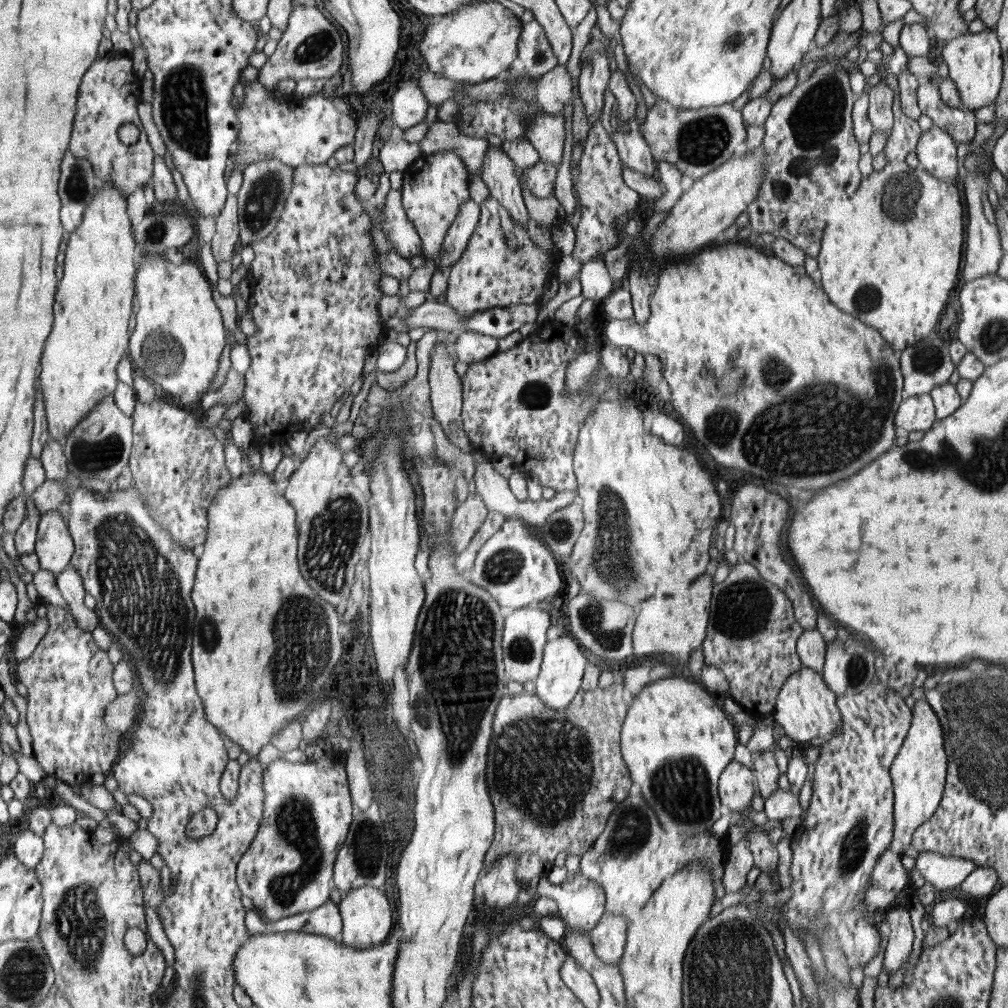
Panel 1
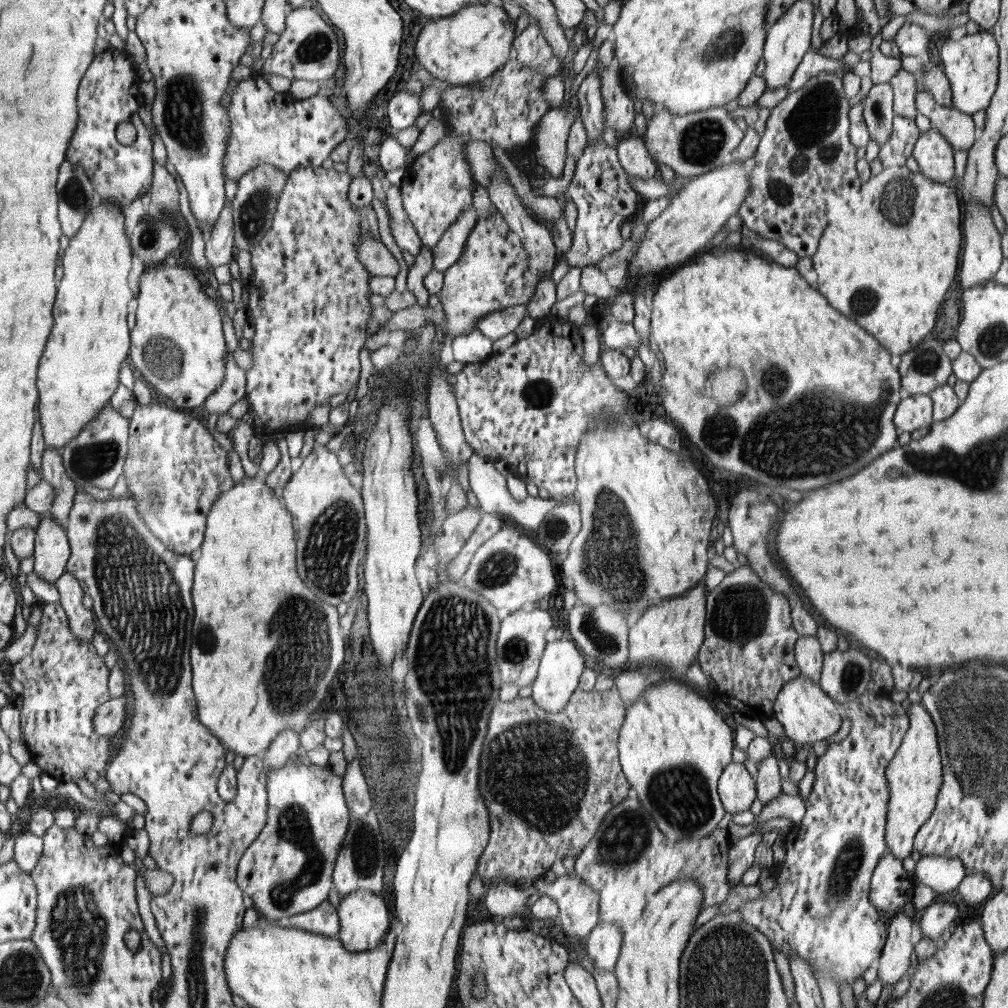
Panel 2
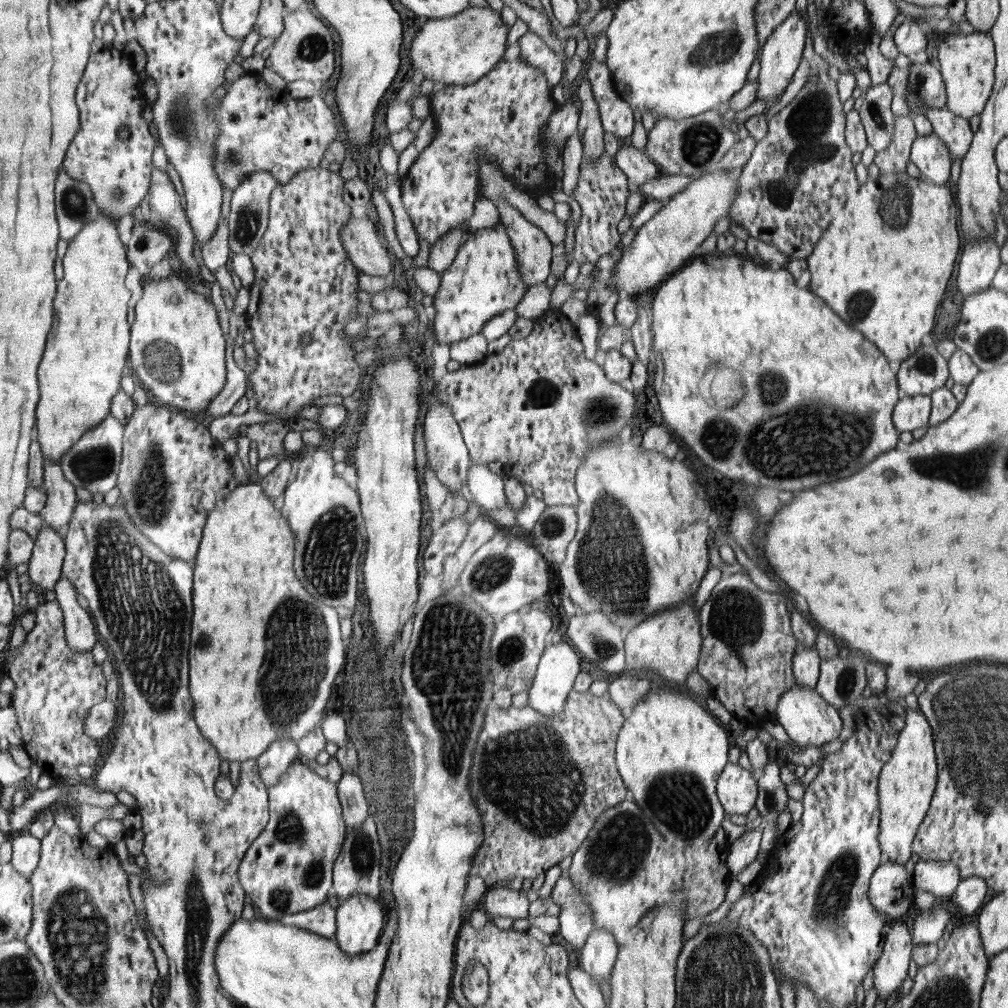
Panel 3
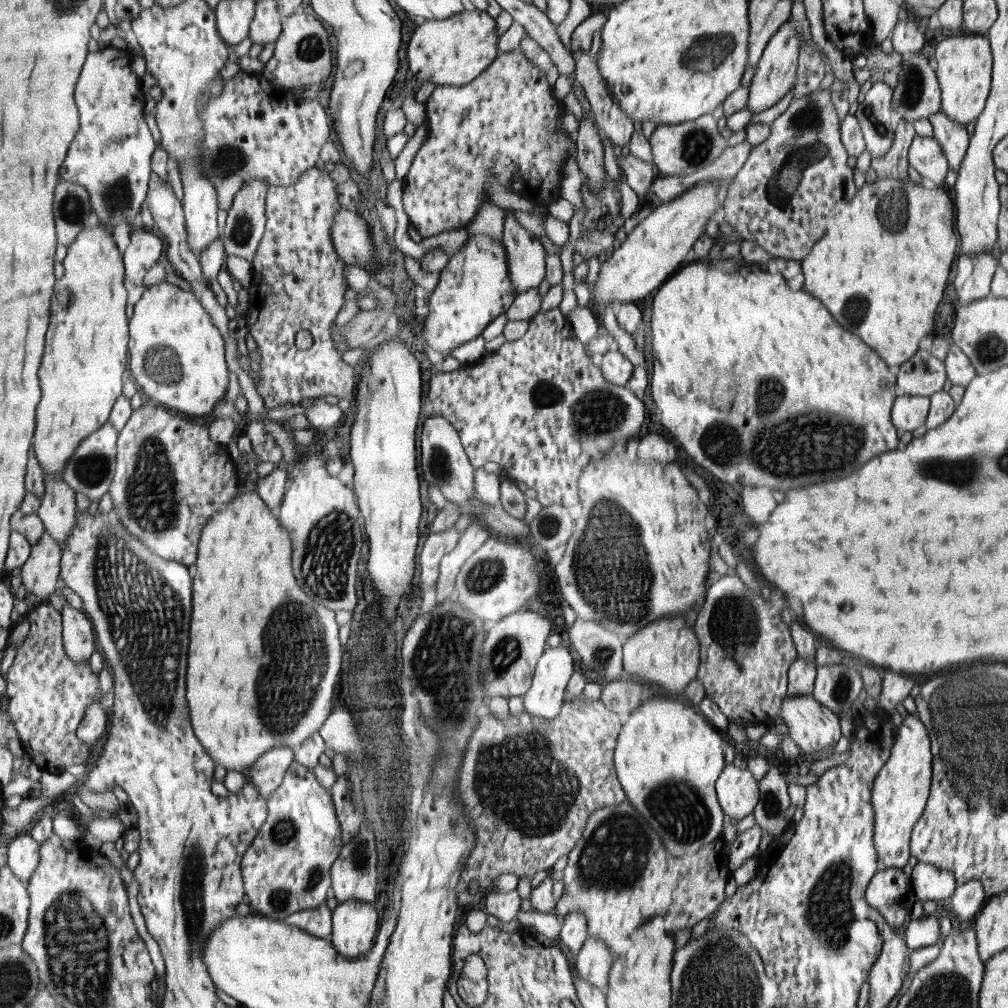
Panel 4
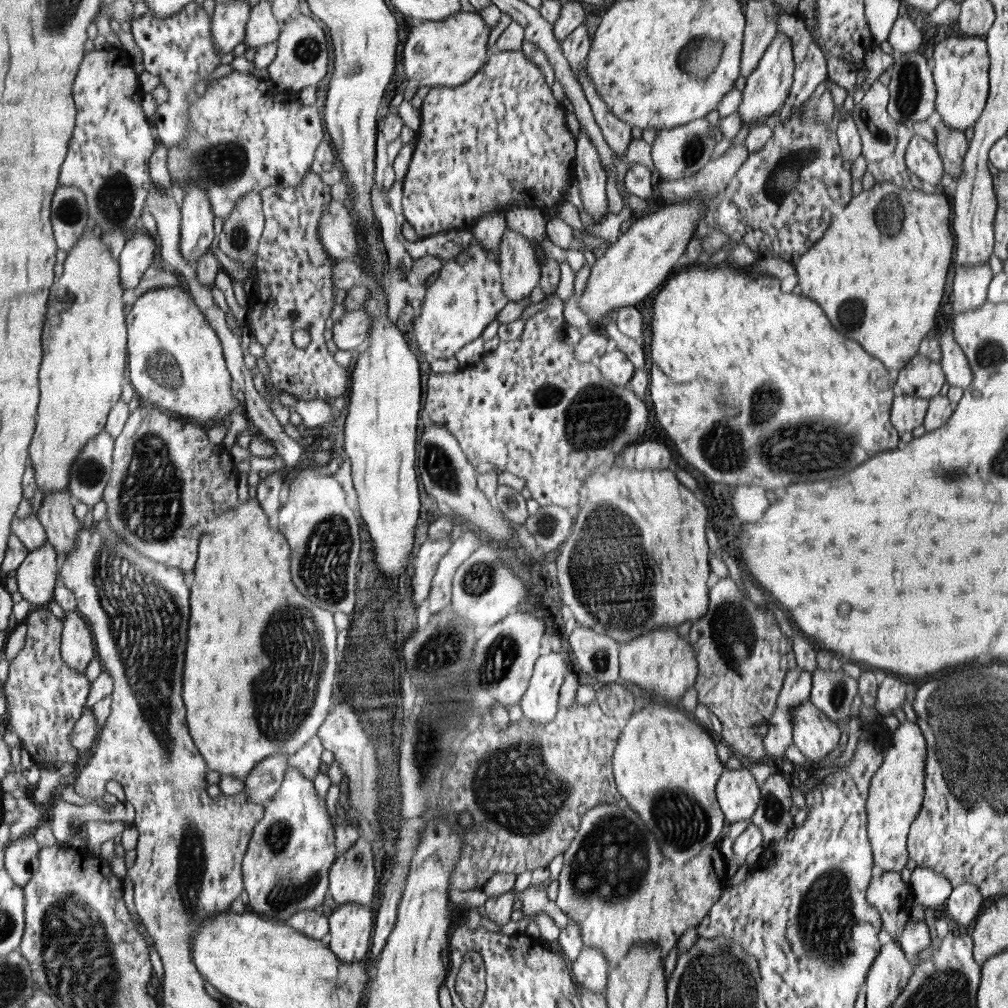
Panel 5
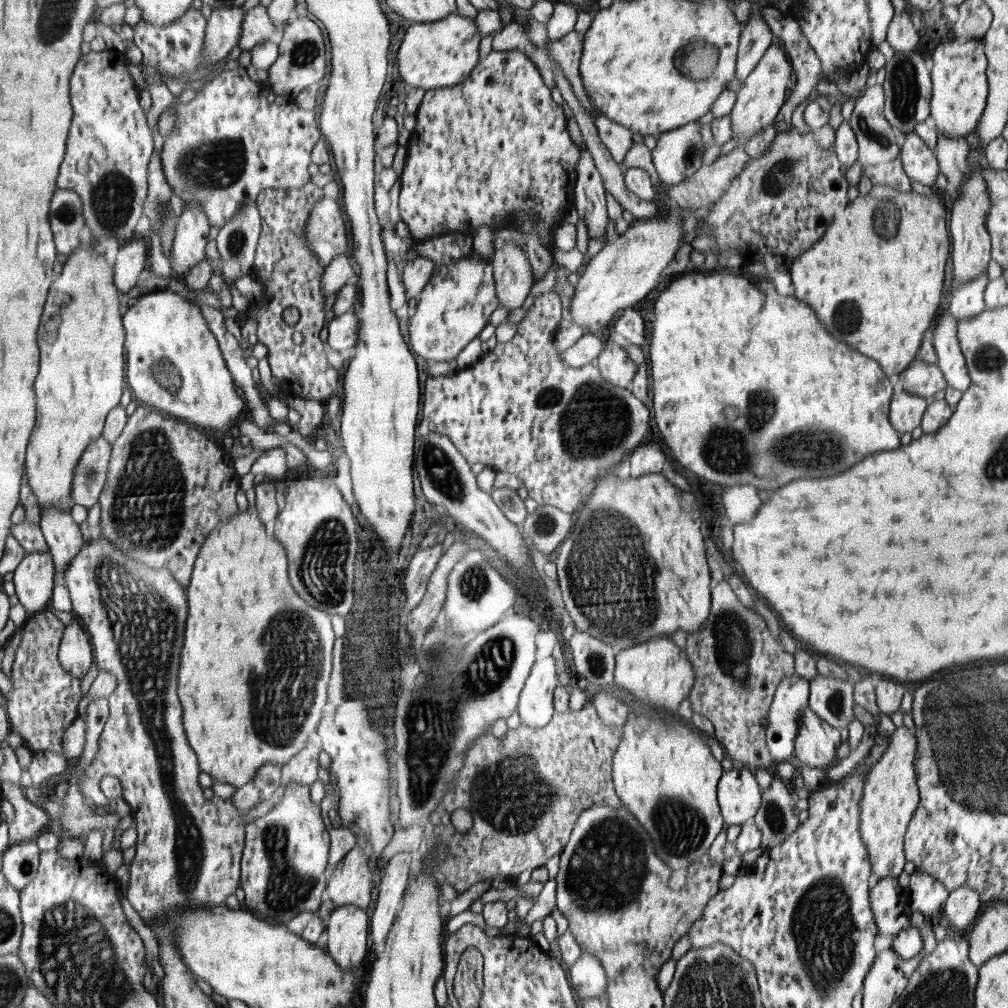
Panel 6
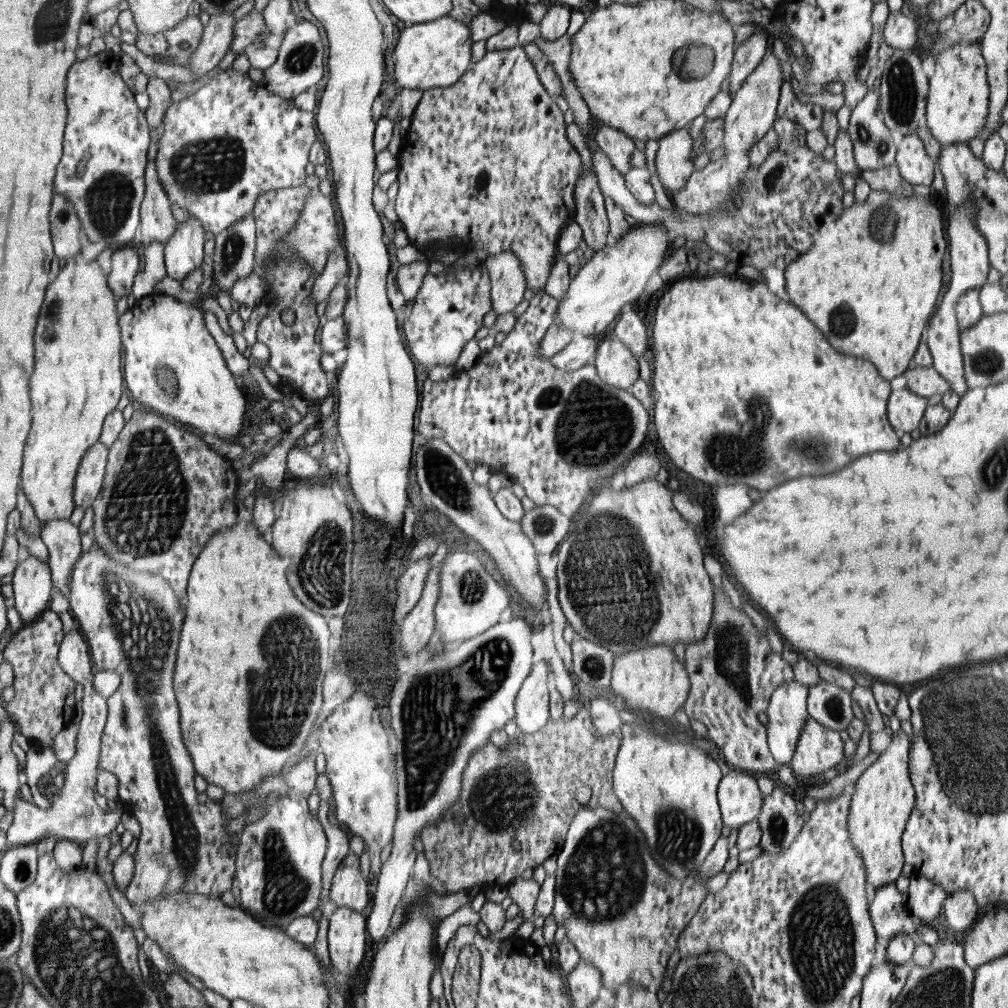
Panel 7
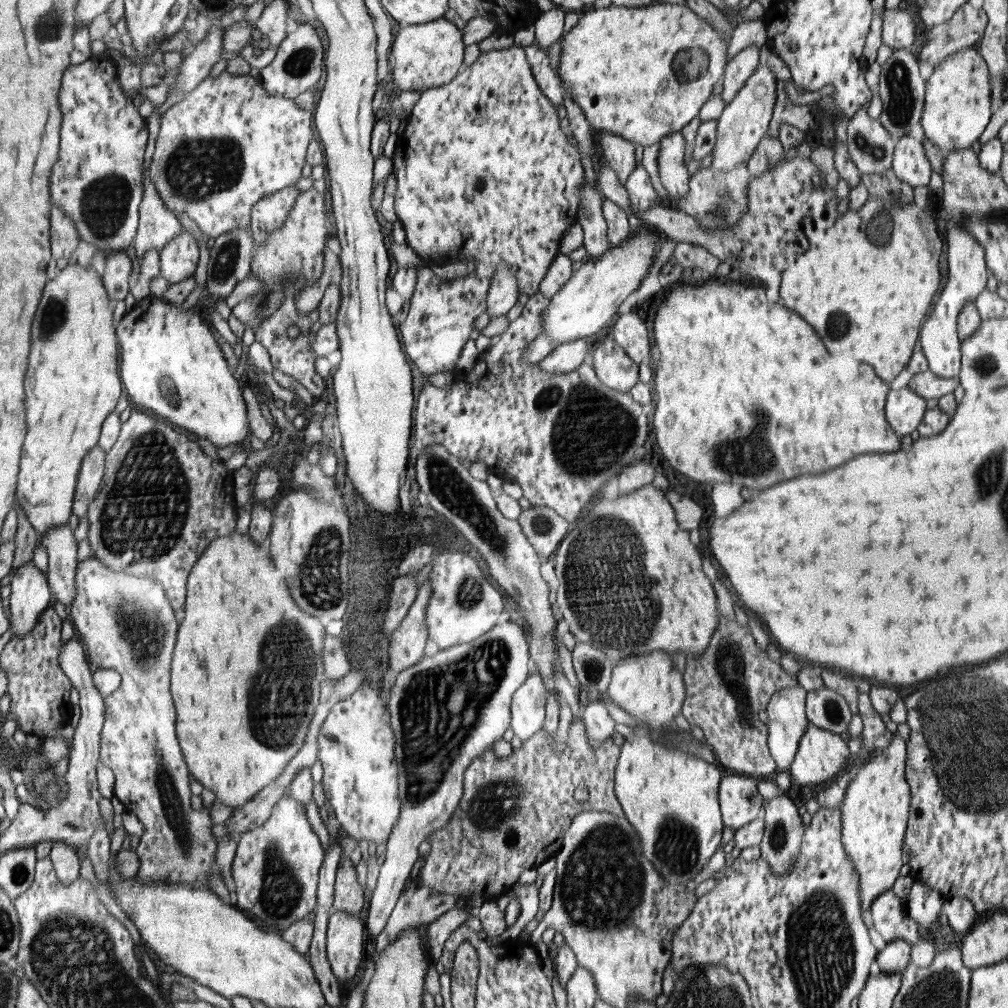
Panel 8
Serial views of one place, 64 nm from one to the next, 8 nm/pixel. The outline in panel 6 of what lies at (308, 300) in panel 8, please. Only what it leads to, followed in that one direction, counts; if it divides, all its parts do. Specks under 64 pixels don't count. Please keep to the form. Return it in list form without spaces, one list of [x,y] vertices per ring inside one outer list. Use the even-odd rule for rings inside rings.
[[[342,254],[333,260],[333,263],[328,264],[323,270],[322,279],[320,279],[320,291],[323,296],[326,296],[326,312],[329,316],[334,317],[331,312],[331,306],[335,302],[335,295],[342,286],[348,282],[348,279],[356,278],[352,264],[348,261],[348,256]]]

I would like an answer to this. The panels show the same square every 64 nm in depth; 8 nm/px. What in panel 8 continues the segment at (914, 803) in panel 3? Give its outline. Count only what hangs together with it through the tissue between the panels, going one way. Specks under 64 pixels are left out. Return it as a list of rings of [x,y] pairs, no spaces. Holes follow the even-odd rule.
[[[906,734],[894,735],[893,740],[880,756],[873,757],[862,770],[854,776],[845,791],[842,804],[842,847],[846,855],[852,860],[856,874],[858,874],[858,896],[860,896],[860,910],[864,918],[872,906],[872,902],[886,890],[891,890],[900,868],[905,862],[902,855],[904,834],[910,816],[910,788],[905,780],[907,761]]]

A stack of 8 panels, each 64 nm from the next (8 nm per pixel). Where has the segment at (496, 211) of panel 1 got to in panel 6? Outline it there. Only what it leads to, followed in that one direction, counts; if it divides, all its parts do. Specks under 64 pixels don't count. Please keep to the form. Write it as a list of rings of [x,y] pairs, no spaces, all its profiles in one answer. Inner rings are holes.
[[[463,257],[458,261],[440,266],[440,273],[430,278],[418,297],[416,313],[410,317],[408,323],[410,348],[416,356],[424,358],[428,363],[451,362],[460,354],[462,348],[474,340],[488,324],[492,312],[499,308],[497,284],[494,280],[493,266],[489,262],[489,258]]]

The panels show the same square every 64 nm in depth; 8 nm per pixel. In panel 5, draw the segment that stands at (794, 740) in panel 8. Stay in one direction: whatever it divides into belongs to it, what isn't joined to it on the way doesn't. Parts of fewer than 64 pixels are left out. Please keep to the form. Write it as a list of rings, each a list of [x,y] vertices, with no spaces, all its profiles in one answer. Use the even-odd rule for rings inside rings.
[[[799,666],[790,671],[778,695],[778,706],[768,722],[765,746],[770,756],[783,757],[793,744],[792,707],[808,702],[812,690],[812,672]]]

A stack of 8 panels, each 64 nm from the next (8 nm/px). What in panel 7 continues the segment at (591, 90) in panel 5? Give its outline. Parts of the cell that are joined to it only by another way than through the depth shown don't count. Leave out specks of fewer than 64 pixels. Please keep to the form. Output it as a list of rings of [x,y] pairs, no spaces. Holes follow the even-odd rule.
[[[603,125],[598,128],[594,140],[600,146],[600,150],[604,150],[612,166],[625,176],[626,172],[632,168],[630,160],[632,160],[632,152],[636,150],[632,138],[628,138],[622,130]]]

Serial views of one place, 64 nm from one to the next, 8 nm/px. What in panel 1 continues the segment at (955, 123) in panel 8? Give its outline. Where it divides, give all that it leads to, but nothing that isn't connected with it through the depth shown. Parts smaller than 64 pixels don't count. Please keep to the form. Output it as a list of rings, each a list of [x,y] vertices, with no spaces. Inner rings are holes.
[[[993,28],[972,34],[967,32],[959,37],[954,36],[942,48],[942,58],[947,64],[946,73],[956,84],[963,110],[976,111],[978,108],[993,104],[1002,87],[1002,65],[1004,65],[1002,46]]]

